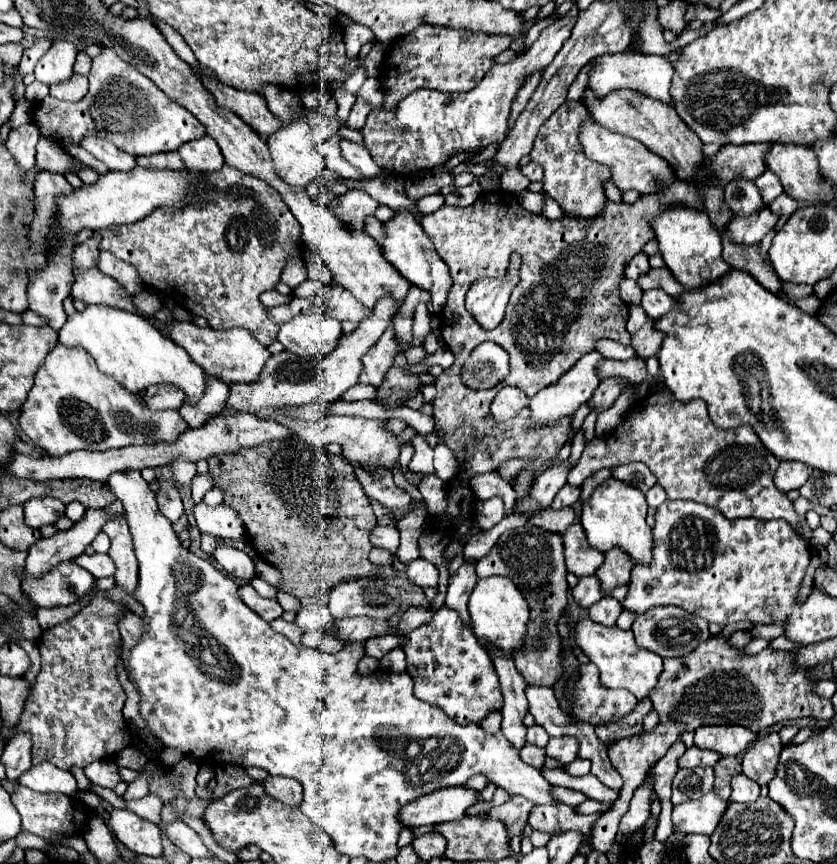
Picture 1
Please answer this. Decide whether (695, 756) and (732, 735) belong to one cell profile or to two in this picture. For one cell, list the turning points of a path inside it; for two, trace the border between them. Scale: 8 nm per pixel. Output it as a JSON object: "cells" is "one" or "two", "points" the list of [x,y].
{"cells":"two","points":[[695,745],[703,749],[715,750],[716,752],[719,752],[723,757]]}

